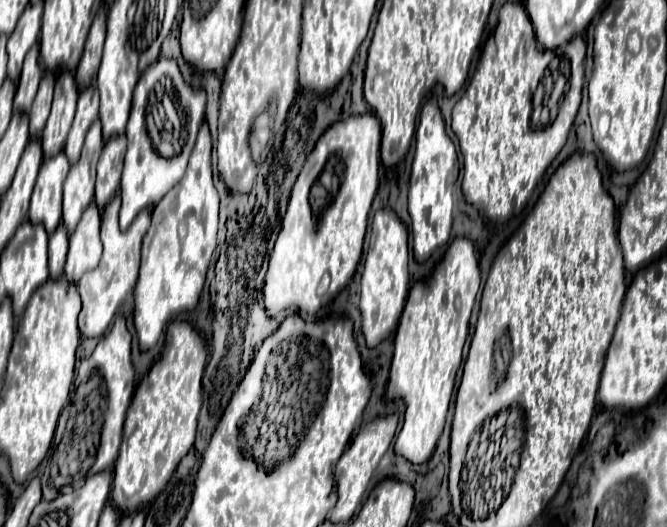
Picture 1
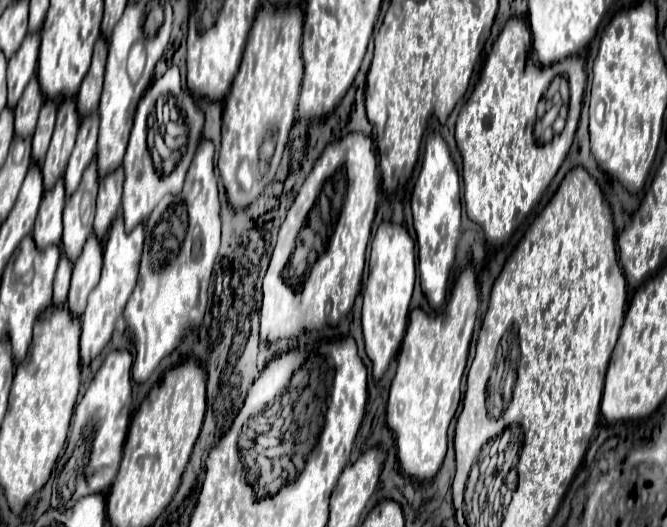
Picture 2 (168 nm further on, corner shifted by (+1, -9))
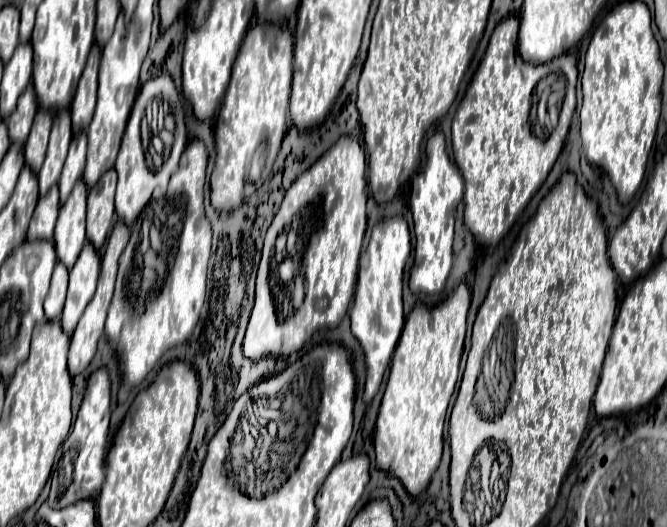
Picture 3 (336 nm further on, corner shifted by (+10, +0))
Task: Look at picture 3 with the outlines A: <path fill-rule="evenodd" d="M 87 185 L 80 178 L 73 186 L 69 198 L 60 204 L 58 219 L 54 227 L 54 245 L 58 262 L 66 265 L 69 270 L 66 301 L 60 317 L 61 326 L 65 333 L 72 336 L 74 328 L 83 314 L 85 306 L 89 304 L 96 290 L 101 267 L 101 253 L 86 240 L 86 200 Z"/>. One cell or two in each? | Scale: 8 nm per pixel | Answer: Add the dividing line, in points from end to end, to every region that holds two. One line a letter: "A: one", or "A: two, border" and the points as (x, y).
A: two, border (87, 241), (81, 247), (80, 252), (69, 269)

